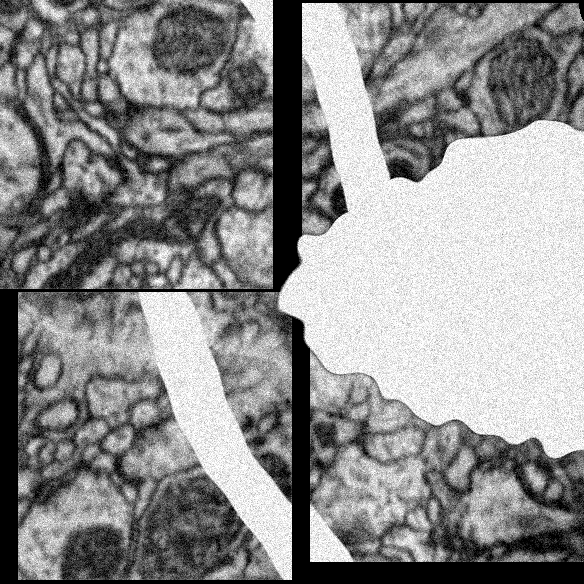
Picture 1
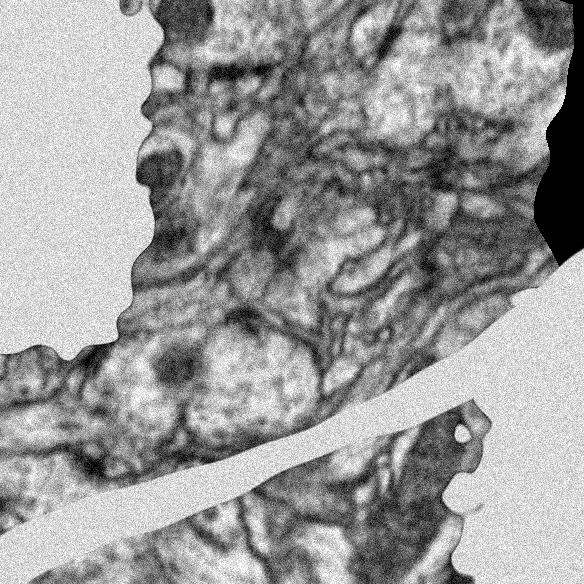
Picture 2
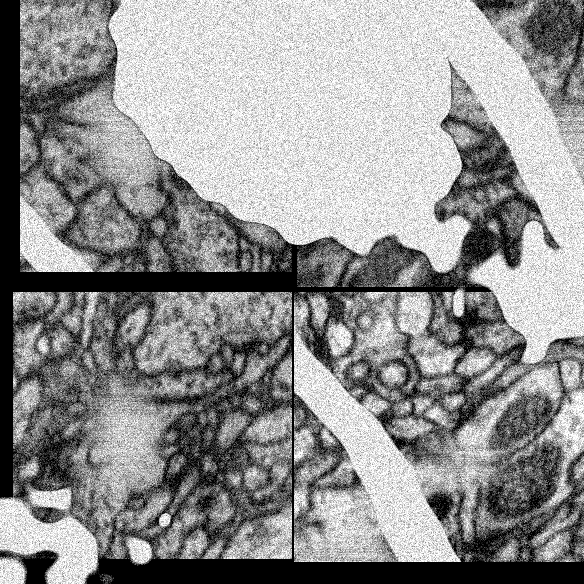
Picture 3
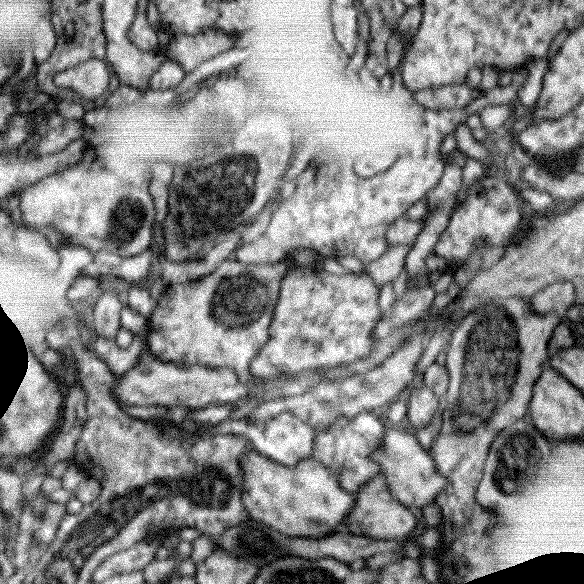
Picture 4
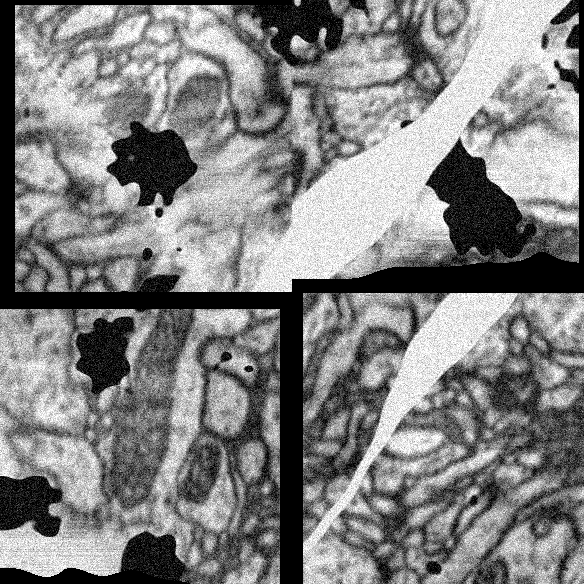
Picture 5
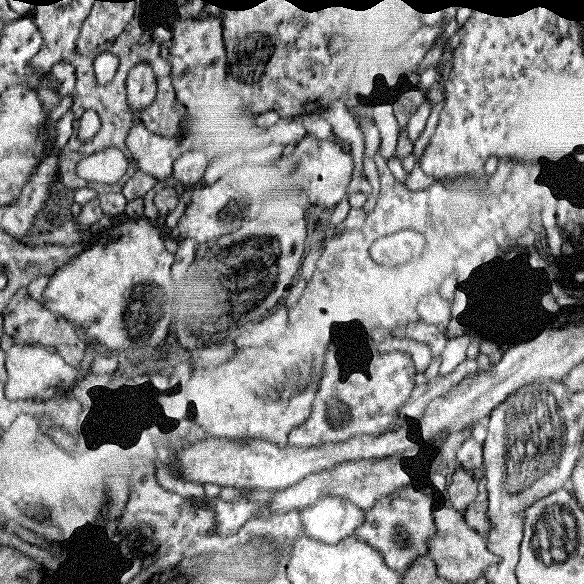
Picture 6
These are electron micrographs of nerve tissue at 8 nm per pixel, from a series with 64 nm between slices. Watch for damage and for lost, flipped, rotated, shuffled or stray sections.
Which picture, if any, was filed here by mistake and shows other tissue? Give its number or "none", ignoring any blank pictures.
none

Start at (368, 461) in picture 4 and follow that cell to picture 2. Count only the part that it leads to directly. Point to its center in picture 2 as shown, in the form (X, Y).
(260, 515)

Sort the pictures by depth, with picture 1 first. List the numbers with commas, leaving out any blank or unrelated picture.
1, 6, 4, 3, 2, 5

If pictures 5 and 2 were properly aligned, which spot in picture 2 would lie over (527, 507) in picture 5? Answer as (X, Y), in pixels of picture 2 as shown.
(461, 296)

